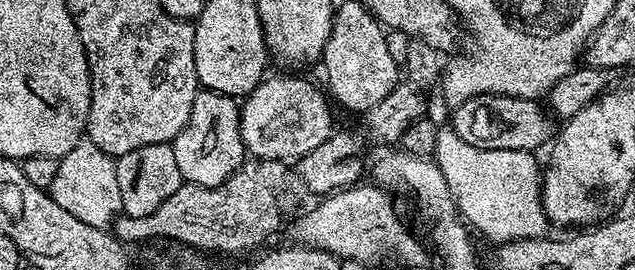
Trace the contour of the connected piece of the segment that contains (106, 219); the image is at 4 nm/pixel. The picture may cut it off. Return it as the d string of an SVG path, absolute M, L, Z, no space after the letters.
M86 138L77 142L69 154L59 160L57 178L53 178L49 189L57 206L69 210L73 218L81 218L81 222L89 222L89 226L107 228L120 215L123 203L121 189L117 187L116 157L105 154L101 146Z

